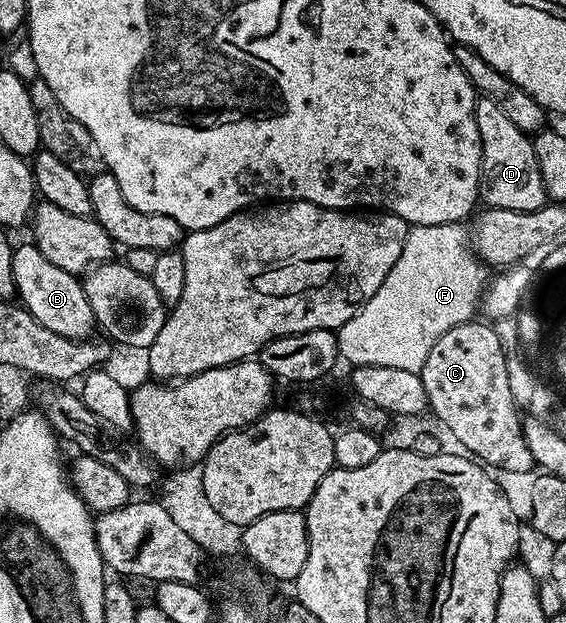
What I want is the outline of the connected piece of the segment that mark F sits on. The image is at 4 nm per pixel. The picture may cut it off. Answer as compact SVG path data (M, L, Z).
M464 224L412 226L395 267L387 271L387 279L380 282L379 291L371 295L368 303L350 321L336 330L340 360L349 361L350 366L399 367L403 371L420 373L439 335L447 335L451 327L459 327L459 323L474 320L482 304L482 294L487 288L485 272L487 266L473 252L471 237Z

